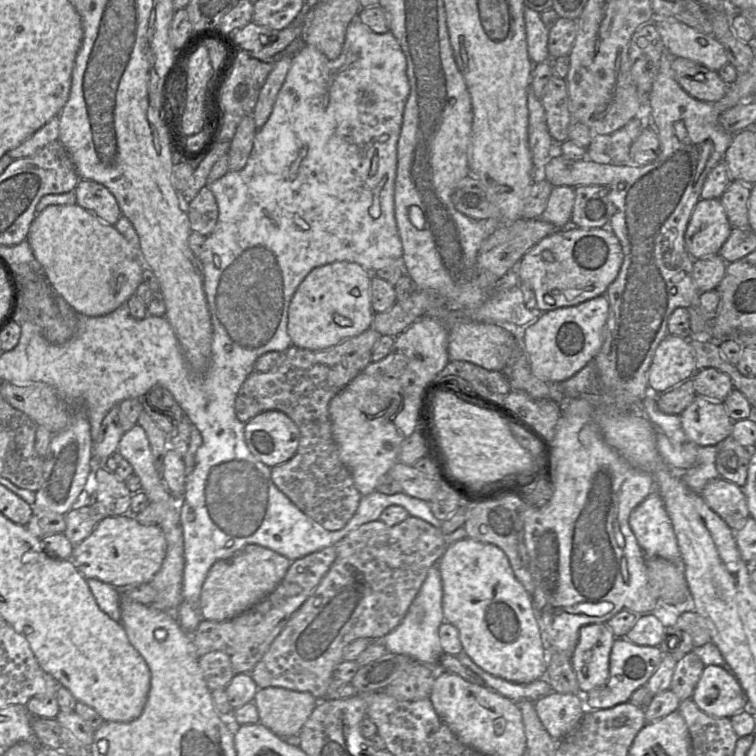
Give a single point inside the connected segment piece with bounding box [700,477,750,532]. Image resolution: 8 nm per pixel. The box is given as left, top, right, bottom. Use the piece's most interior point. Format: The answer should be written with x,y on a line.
725,498

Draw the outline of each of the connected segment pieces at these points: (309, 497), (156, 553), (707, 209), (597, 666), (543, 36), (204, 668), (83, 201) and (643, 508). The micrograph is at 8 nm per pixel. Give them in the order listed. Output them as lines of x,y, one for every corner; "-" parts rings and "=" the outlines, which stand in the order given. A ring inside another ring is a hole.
372,328
332,348
311,351
291,346
283,361
269,372
253,371
242,384
235,402
237,418
247,423
258,414
278,410
290,417
300,432
299,446
287,462
271,469
271,478
302,512
328,531
342,529
356,512
361,494
341,462
332,435
329,416
331,399
367,365
381,335
=
132,514
103,517
89,537
74,546
70,561
85,579
97,579
117,589
150,583
160,570
167,543
159,525
142,525
=
700,198
685,231
686,249
693,260
718,254
731,231
720,199
=
606,623
587,624
579,629
578,641
570,659
581,695
607,683
615,638
=
525,6
524,20
526,26
528,55
536,65
551,59
548,50
549,32
541,14
=
211,651
199,659
199,666
210,691
225,689
234,677
229,656
222,651
=
81,178
75,192
76,203
104,223
115,225
122,215
114,195
99,182
=
656,490
633,509
629,526
646,558
682,561
673,525

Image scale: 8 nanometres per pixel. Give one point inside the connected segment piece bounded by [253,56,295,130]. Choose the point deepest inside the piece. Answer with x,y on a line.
268,94

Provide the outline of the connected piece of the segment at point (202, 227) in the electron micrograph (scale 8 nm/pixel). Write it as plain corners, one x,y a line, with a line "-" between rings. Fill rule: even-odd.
207,186
189,203
187,214
192,231
205,237
213,231
218,219
218,204

